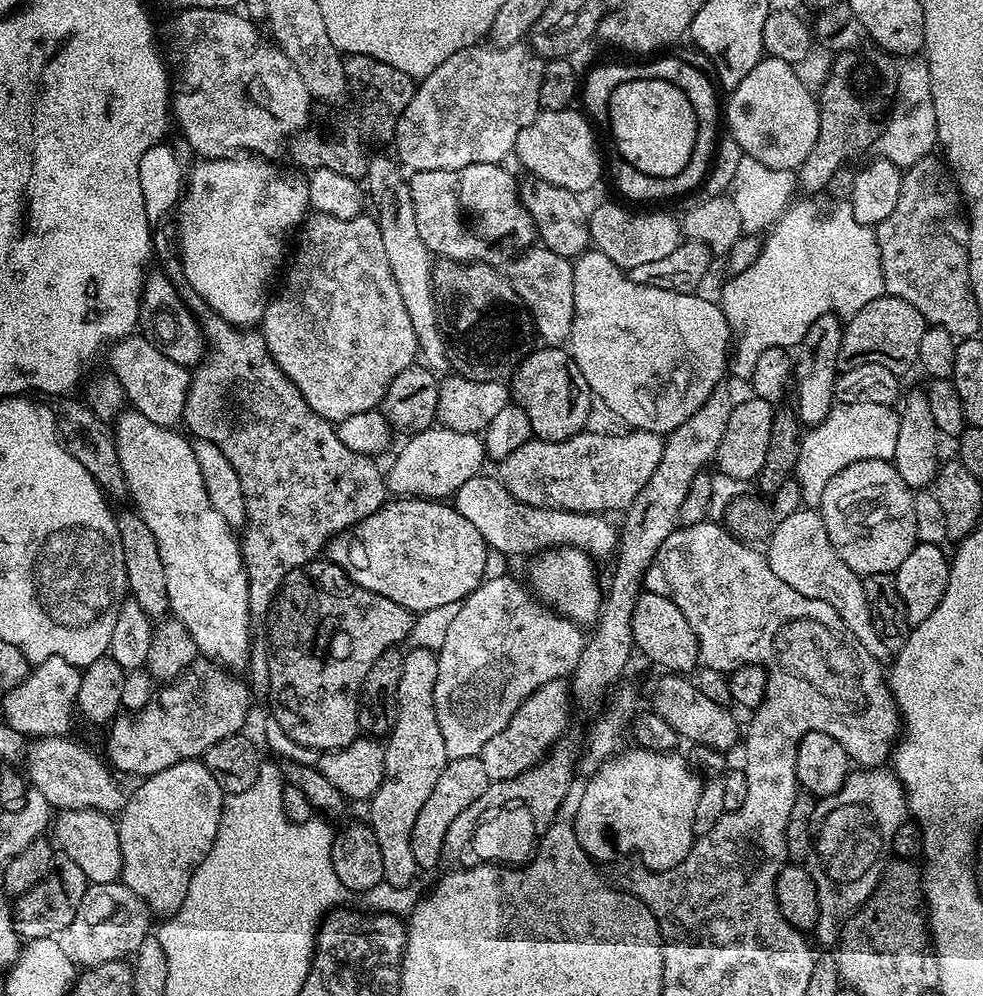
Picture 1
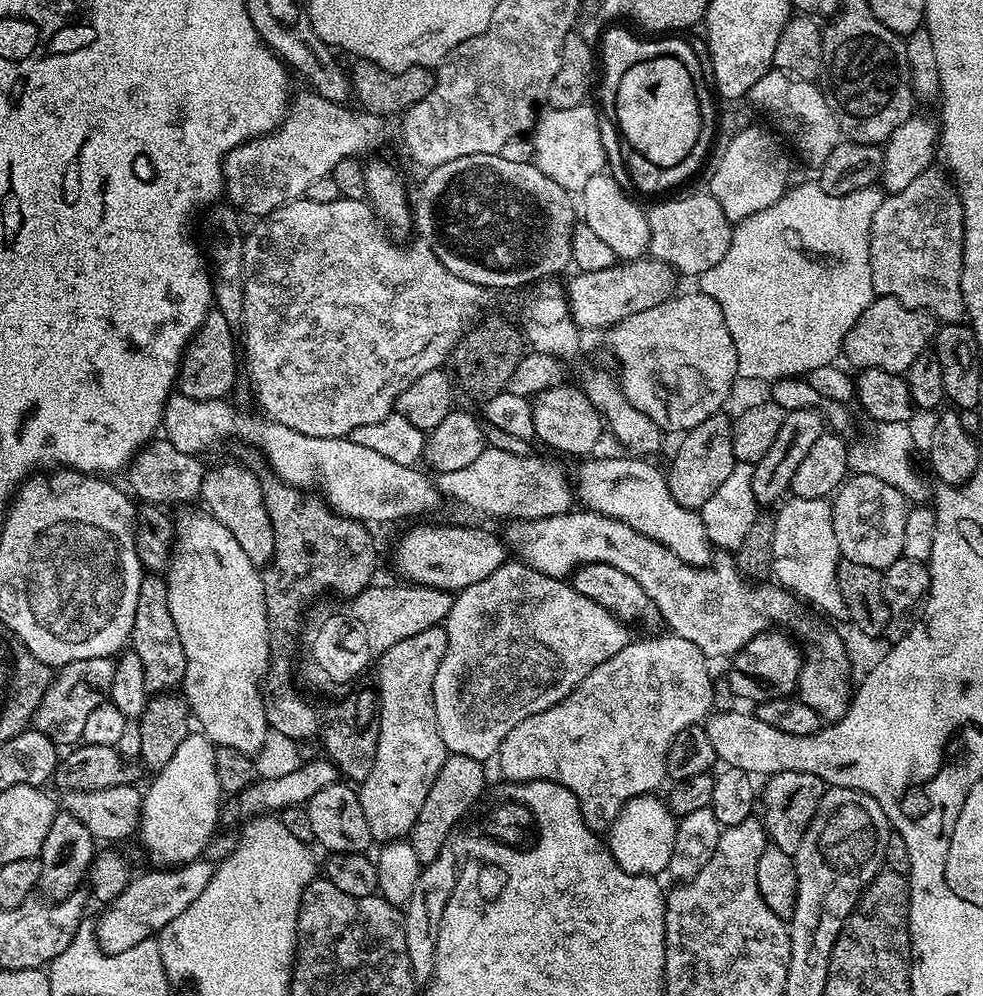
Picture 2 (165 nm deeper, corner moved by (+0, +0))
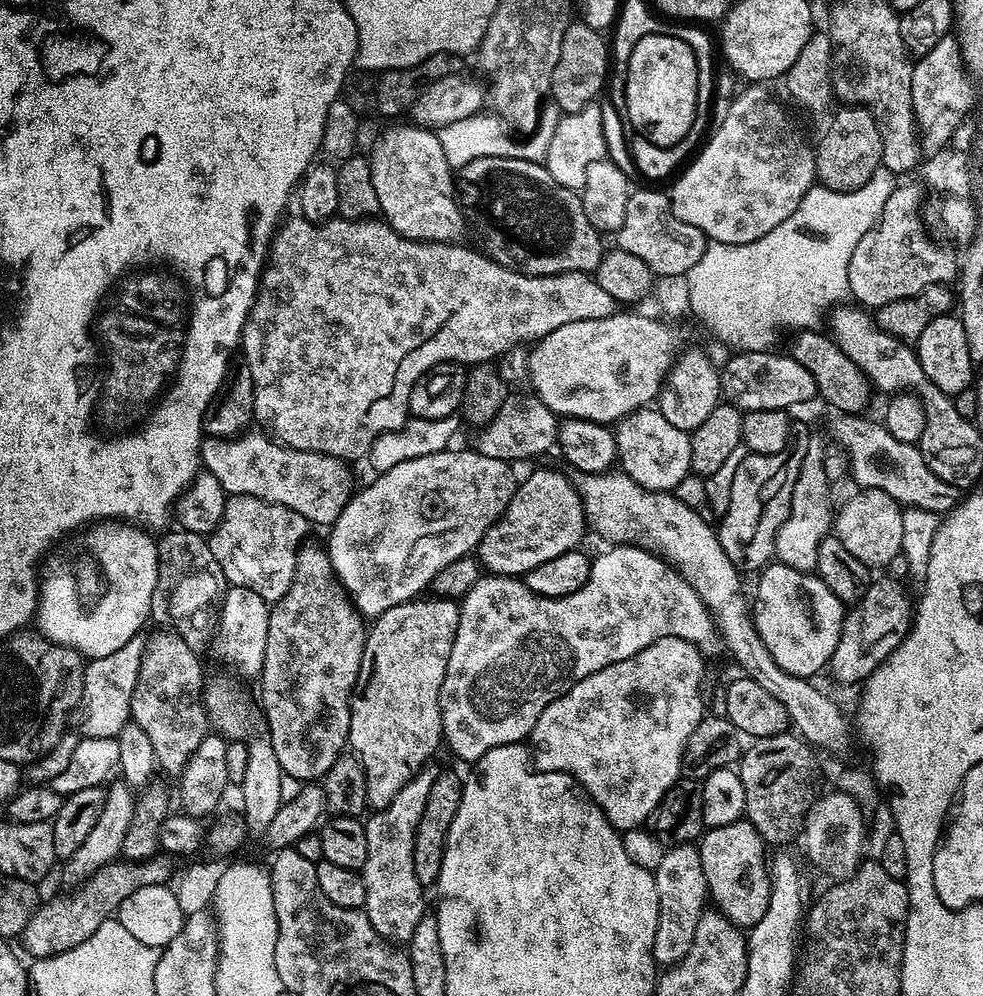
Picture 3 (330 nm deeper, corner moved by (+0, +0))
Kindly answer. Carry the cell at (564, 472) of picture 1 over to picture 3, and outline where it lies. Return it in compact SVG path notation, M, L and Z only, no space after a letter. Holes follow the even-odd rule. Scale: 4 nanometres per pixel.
M445 450L438 454L430 454L426 458L414 458L410 462L402 462L399 466L394 466L390 470L379 473L375 477L373 484L368 484L364 489L357 491L352 499L348 501L348 505L344 508L340 517L330 525L332 532L326 541L328 549L328 557L332 563L332 572L341 588L344 589L347 599L350 601L351 607L355 609L361 617L378 618L386 610L390 610L399 604L405 604L408 600L415 600L421 595L423 588L427 589L434 577L438 574L438 570L446 570L446 566L450 566L450 562L458 562L458 558L475 553L479 549L482 538L486 534L486 530L490 530L496 525L501 514L508 508L512 495L516 493L517 477L512 477L509 461L499 460L498 458L486 458L481 456L476 450L471 452L452 452L453 450Z

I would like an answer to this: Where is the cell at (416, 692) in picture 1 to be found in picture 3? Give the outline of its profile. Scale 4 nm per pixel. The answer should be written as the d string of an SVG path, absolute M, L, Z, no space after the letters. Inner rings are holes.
M433 595L432 600L424 600L425 598L417 598L408 600L405 604L394 606L390 610L386 610L375 621L376 624L367 629L364 638L364 649L362 650L362 658L360 659L360 669L358 670L358 678L356 686L352 689L352 705L350 706L350 730L348 731L348 748L354 753L357 760L360 761L364 768L364 777L366 778L366 794L368 795L368 808L379 810L387 806L394 798L394 794L398 794L398 790L402 790L402 786L406 786L418 773L425 771L428 759L436 752L436 747L441 747L444 727L442 726L442 714L440 713L440 691L442 690L442 678L446 678L446 662L450 662L450 650L454 646L454 638L458 630L458 618L460 617L460 606L457 601L445 600L442 596Z

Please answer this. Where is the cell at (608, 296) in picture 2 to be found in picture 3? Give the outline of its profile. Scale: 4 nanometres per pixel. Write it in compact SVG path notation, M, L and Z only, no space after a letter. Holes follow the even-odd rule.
M293 215L293 220L285 219L276 229L270 245L270 255L260 277L260 291L256 294L256 305L248 315L248 321L242 333L243 363L250 370L254 382L254 402L256 416L264 419L272 429L271 435L285 448L303 452L321 452L327 456L336 456L339 460L353 462L367 457L372 443L387 432L397 432L408 419L410 390L425 374L438 364L459 364L461 366L484 366L504 353L511 352L517 346L535 342L540 337L566 326L566 322L586 322L610 318L616 315L618 303L606 294L595 279L586 272L567 272L553 276L527 276L513 268L503 268L483 251L475 252L472 248L463 248L464 244L424 243L410 241L400 236L387 223L379 219L343 220L333 218L322 224L311 224L303 216Z

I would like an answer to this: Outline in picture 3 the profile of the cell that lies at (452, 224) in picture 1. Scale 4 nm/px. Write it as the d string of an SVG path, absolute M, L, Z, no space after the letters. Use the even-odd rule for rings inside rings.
M484 157L470 162L468 165L459 169L458 179L455 181L455 195L458 197L459 205L466 217L467 223L476 227L476 232L480 235L483 251L494 262L498 262L503 268L513 268L516 272L521 272L527 276L553 276L554 274L566 274L567 272L586 272L595 273L599 263L603 261L606 245L603 244L601 233L597 232L596 227L586 218L584 204L580 201L579 195L573 189L562 186L550 178L547 168L543 163L534 160L519 160L512 157Z

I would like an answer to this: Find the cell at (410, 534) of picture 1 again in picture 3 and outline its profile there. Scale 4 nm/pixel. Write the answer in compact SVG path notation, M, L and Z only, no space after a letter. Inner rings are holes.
M540 468L517 483L507 510L495 526L486 530L478 549L480 567L494 576L523 578L530 570L542 566L542 562L579 549L584 534L583 503L575 483L552 468Z

